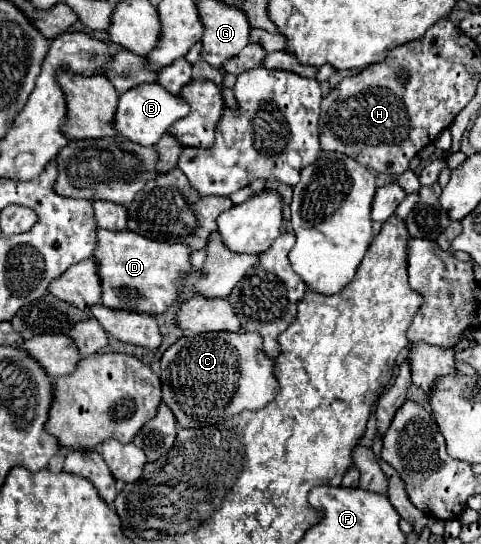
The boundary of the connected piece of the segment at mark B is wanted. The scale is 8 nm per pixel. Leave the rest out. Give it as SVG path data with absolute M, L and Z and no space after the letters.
M147 83L147 85L137 85L135 89L129 89L127 93L121 95L119 99L119 107L115 113L115 127L119 131L119 135L139 143L139 145L155 145L163 133L169 131L169 127L187 117L189 113L189 105L185 101L181 101L179 95L167 93L167 89L163 89L159 83Z

